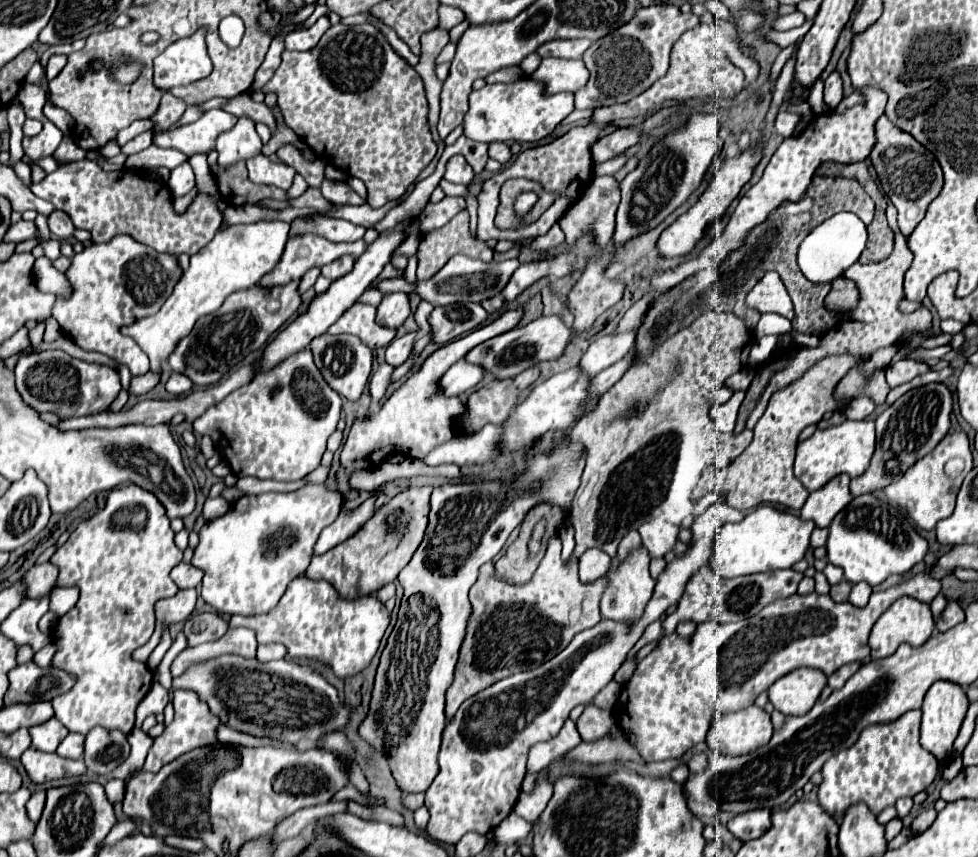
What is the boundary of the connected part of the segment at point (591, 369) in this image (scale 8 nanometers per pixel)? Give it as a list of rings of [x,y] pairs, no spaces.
[[[638,323],[638,327],[634,327],[634,331],[626,331],[622,335],[612,333],[612,335],[598,337],[588,347],[588,351],[584,353],[584,357],[580,361],[582,371],[586,375],[594,377],[594,375],[598,375],[598,371],[604,371],[606,367],[610,367],[612,363],[616,363],[618,359],[622,359],[622,355],[626,355],[632,349],[640,325],[642,323]]]

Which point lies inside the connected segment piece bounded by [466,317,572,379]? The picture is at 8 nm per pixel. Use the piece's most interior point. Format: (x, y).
(545, 339)

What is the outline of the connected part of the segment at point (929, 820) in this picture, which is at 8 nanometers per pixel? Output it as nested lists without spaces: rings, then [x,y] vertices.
[[[934,809],[934,817],[927,810],[920,813],[911,824],[911,831],[913,834],[919,834],[928,829],[935,821],[938,813]]]

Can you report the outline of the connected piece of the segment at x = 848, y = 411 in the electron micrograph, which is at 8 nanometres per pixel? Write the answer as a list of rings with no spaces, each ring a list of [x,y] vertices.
[[[856,397],[850,405],[846,405],[844,415],[846,419],[866,419],[872,411],[874,411],[874,401],[870,401],[870,397]]]

